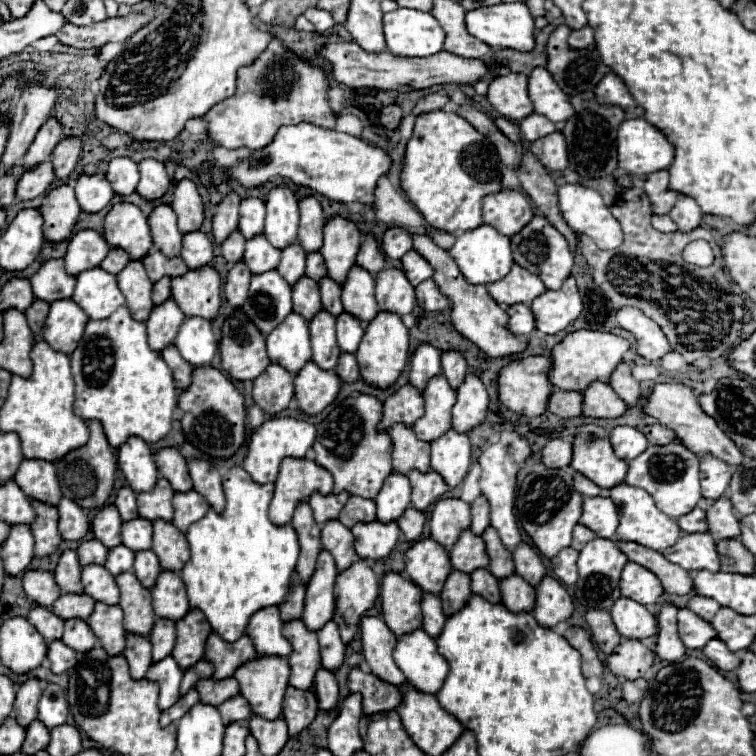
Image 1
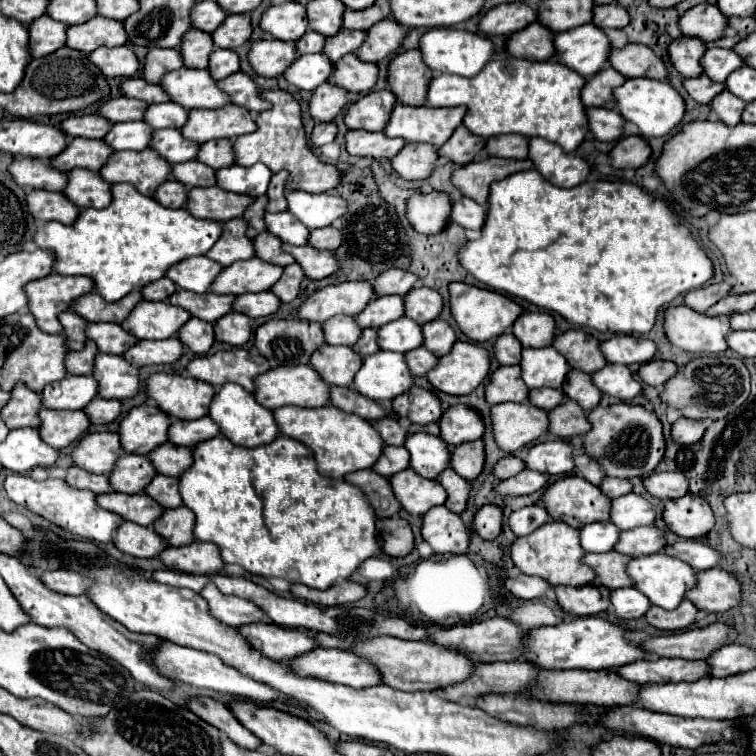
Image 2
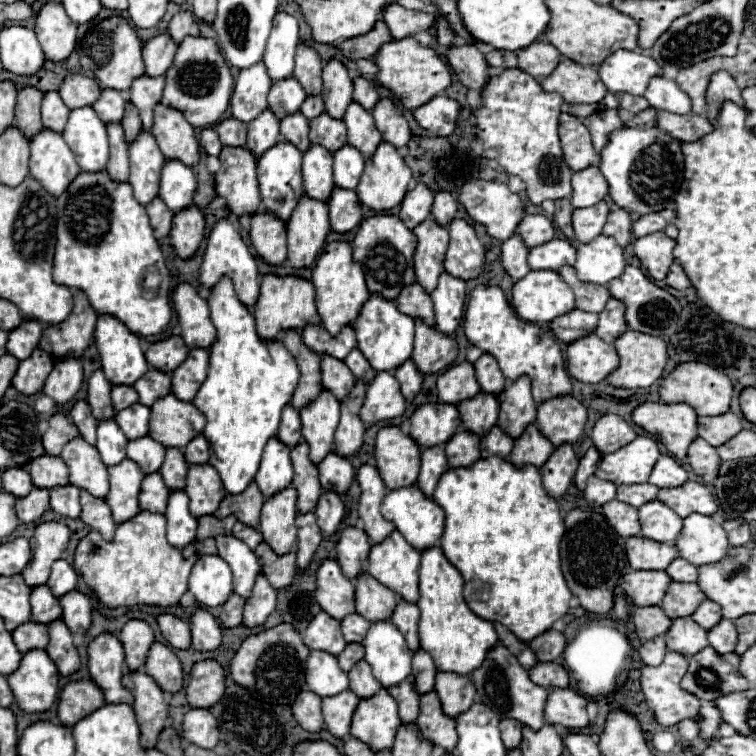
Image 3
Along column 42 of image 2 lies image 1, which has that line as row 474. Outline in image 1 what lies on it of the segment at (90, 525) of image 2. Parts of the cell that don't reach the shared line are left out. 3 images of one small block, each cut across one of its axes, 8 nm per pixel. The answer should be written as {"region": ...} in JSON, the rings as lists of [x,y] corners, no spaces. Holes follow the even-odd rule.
{"region":[[[502,430],[498,436],[498,442],[488,444],[484,448],[482,456],[478,458],[478,464],[482,468],[480,488],[490,504],[490,524],[498,530],[498,536],[508,550],[514,550],[516,544],[520,544],[520,540],[522,540],[520,528],[518,528],[516,516],[514,516],[514,496],[516,496],[516,476],[518,476],[520,464],[526,462],[528,456],[530,456],[528,438],[524,438],[516,430]]]}

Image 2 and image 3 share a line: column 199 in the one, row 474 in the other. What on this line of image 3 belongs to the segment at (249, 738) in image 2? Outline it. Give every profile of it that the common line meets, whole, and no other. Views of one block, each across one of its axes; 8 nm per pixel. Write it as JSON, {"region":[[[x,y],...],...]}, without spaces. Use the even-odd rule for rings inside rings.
{"region":[[[696,438],[688,448],[686,462],[694,470],[694,474],[698,474],[706,482],[710,482],[710,480],[716,478],[716,472],[718,472],[718,466],[720,466],[722,460],[720,460],[720,456],[716,456],[714,446],[710,446],[706,440]]]}

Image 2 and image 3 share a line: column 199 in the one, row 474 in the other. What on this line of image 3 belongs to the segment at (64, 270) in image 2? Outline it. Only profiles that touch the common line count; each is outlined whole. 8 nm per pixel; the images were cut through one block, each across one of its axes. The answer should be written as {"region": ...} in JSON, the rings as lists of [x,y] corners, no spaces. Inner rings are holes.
{"region":[[[226,276],[208,296],[208,304],[218,340],[208,350],[208,376],[194,406],[206,418],[204,438],[212,450],[210,464],[218,470],[226,492],[236,496],[254,480],[264,446],[278,434],[282,410],[292,402],[298,384],[298,366],[282,342],[262,342],[258,338],[254,316],[238,300]]]}

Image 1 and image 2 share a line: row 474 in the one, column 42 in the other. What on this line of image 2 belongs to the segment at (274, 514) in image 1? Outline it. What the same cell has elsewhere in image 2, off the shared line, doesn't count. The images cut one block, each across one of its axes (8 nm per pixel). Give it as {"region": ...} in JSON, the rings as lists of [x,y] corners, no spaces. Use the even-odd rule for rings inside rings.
{"region":[[[48,274],[24,286],[28,292],[28,310],[38,328],[48,334],[60,334],[62,326],[58,314],[68,310],[70,302],[82,294],[92,292],[92,280],[86,276],[60,276]]]}

